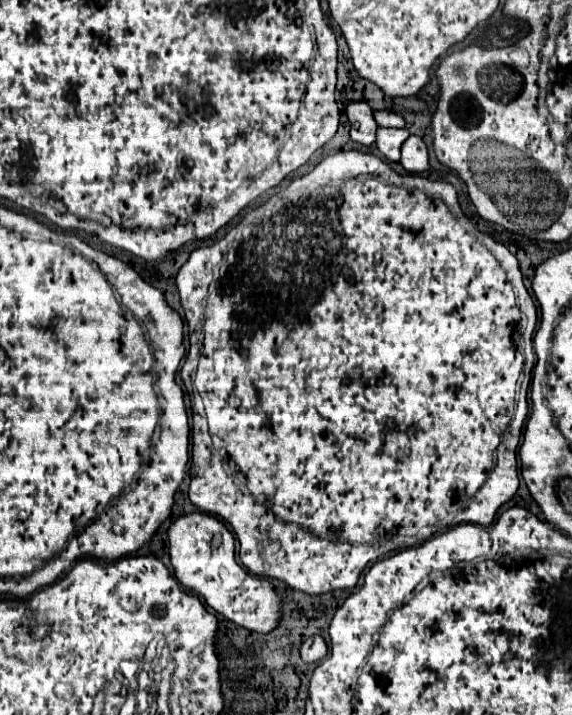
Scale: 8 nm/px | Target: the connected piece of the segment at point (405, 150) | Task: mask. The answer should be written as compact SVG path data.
M410 136L410 138L402 144L400 164L402 164L408 172L424 172L424 170L428 170L428 150L426 150L426 144L424 144L422 138Z

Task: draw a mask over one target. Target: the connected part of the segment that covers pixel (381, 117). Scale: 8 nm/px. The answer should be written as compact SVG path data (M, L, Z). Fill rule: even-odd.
M376 110L374 118L378 126L388 126L388 128L404 128L404 118L392 110Z

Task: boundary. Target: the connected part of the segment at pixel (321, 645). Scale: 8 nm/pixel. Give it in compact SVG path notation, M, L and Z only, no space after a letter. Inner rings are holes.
M310 636L306 642L302 642L300 646L300 656L304 662L312 664L312 662L320 662L324 656L328 654L328 646L326 640L322 636Z

